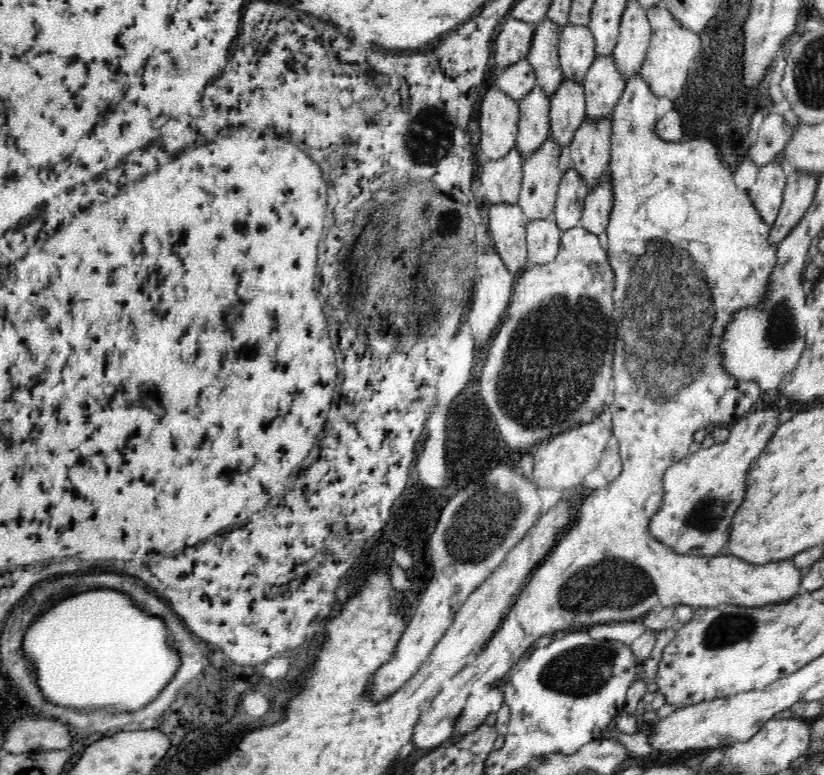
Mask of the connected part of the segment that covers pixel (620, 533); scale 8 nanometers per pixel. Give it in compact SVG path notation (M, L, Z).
M642 74L631 76L626 79L627 84L623 96L620 98L619 104L616 106L615 112L612 113L611 125L611 158L609 160L609 174L611 174L612 194L613 194L613 208L609 217L607 226L608 249L607 254L609 263L611 264L613 273L615 274L615 287L612 291L612 298L614 298L614 322L618 326L618 340L616 340L616 354L614 354L613 380L614 380L614 400L609 405L608 411L611 413L611 421L613 422L609 427L612 434L617 438L618 451L621 456L621 463L623 468L620 476L617 476L612 482L608 483L606 487L590 490L582 496L582 504L578 508L576 518L571 522L570 526L561 532L556 539L556 546L550 550L548 557L540 562L540 566L530 574L530 580L520 595L514 600L512 606L509 608L510 612L505 616L501 626L497 632L488 640L482 652L476 658L468 663L462 672L458 672L456 676L450 679L448 684L443 684L440 690L440 696L436 696L432 700L432 704L428 705L420 720L416 723L416 728L413 730L412 742L416 748L436 748L442 742L446 742L452 734L455 720L460 714L461 708L466 702L466 698L470 696L470 692L474 692L474 688L480 688L482 684L490 684L490 682L500 682L506 678L506 674L511 670L512 666L522 660L524 652L528 652L532 648L534 642L542 636L552 636L557 631L564 631L574 627L592 626L596 624L616 623L620 621L641 622L644 616L648 615L656 608L675 607L676 605L688 605L694 608L707 609L714 608L721 604L740 605L744 607L761 607L769 604L778 604L792 600L794 596L800 594L800 584L802 582L801 570L796 567L791 560L780 560L780 562L772 562L772 564L751 564L746 560L741 560L736 556L683 556L682 553L675 552L668 545L664 545L662 541L658 541L650 529L648 529L648 522L652 520L652 516L662 508L662 500L664 500L664 487L662 487L662 478L667 468L672 466L674 462L682 460L684 456L695 448L694 432L700 428L707 429L705 439L697 447L705 449L711 447L715 441L712 436L711 428L718 425L731 426L742 417L746 416L755 408L762 389L758 383L752 381L740 381L736 377L732 377L730 373L726 373L723 361L723 353L720 351L720 340L726 332L726 326L732 320L732 314L740 308L746 306L758 306L764 300L766 294L766 284L768 278L776 266L776 250L778 244L770 243L768 236L772 225L762 221L760 214L756 211L750 195L746 190L738 190L734 183L734 173L730 170L730 164L722 160L716 142L714 140L706 140L706 138L698 138L698 140L688 140L688 142L667 142L661 140L656 132L656 105L659 102L658 98L650 91L650 87L644 83Z

